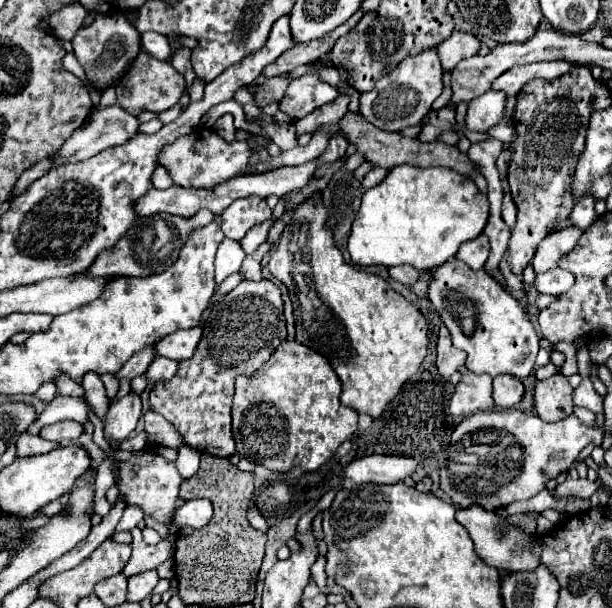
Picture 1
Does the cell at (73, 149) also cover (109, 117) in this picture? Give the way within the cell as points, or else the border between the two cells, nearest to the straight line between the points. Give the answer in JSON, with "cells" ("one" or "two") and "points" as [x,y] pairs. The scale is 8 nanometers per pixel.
{"cells":"one","points":[[99,121]]}

